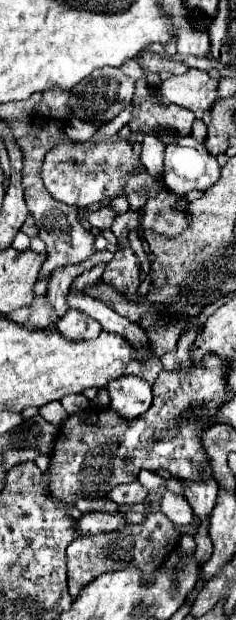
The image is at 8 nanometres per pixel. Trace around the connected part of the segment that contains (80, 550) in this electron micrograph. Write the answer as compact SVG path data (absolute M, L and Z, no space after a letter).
M148 513L146 519L140 525L122 525L108 533L98 533L94 537L76 537L66 551L68 557L68 587L72 599L78 597L80 589L86 587L90 581L94 581L98 575L108 571L118 571L126 567L138 567L142 573L152 579L158 565L162 565L162 559L166 559L174 547L178 547L180 531L174 527L174 523L164 513Z

